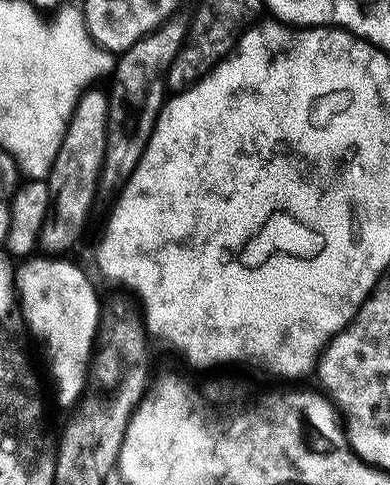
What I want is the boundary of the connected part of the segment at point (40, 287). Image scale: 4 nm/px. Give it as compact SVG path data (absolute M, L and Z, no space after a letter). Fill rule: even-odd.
M67 257L28 258L17 267L17 293L30 332L47 346L51 375L59 386L59 399L74 404L89 378L91 356L99 329L99 295L91 279Z

